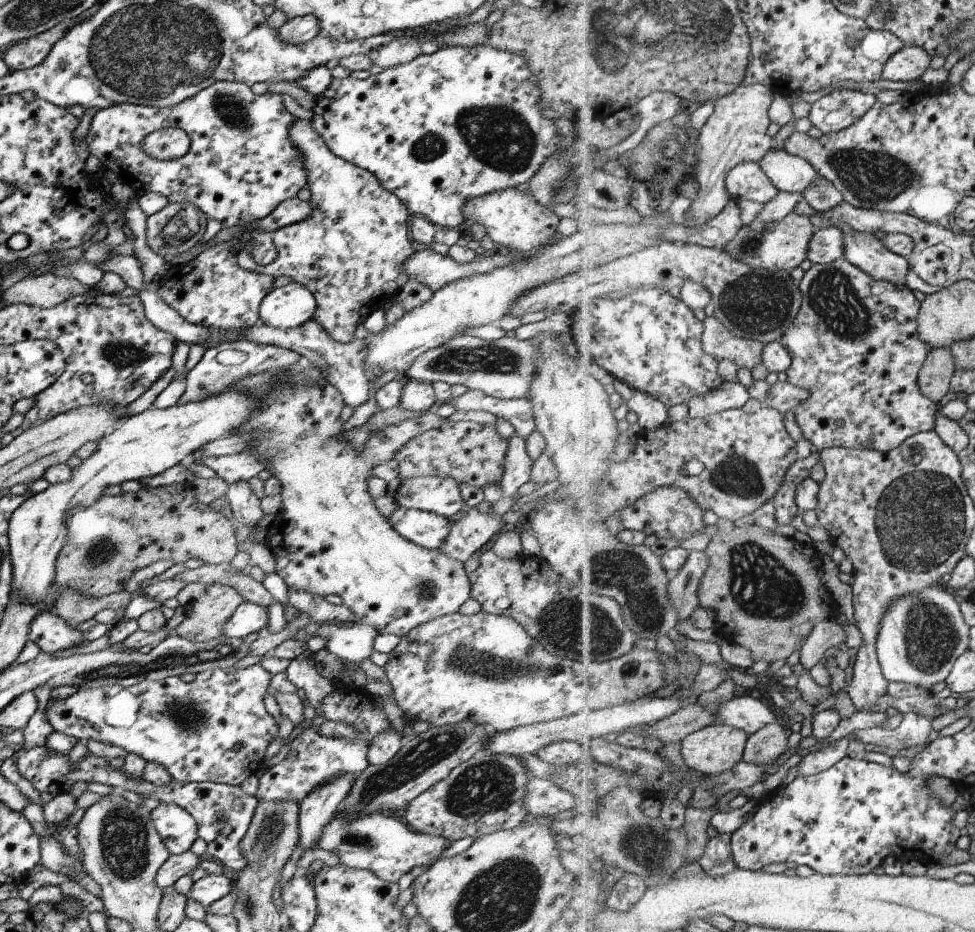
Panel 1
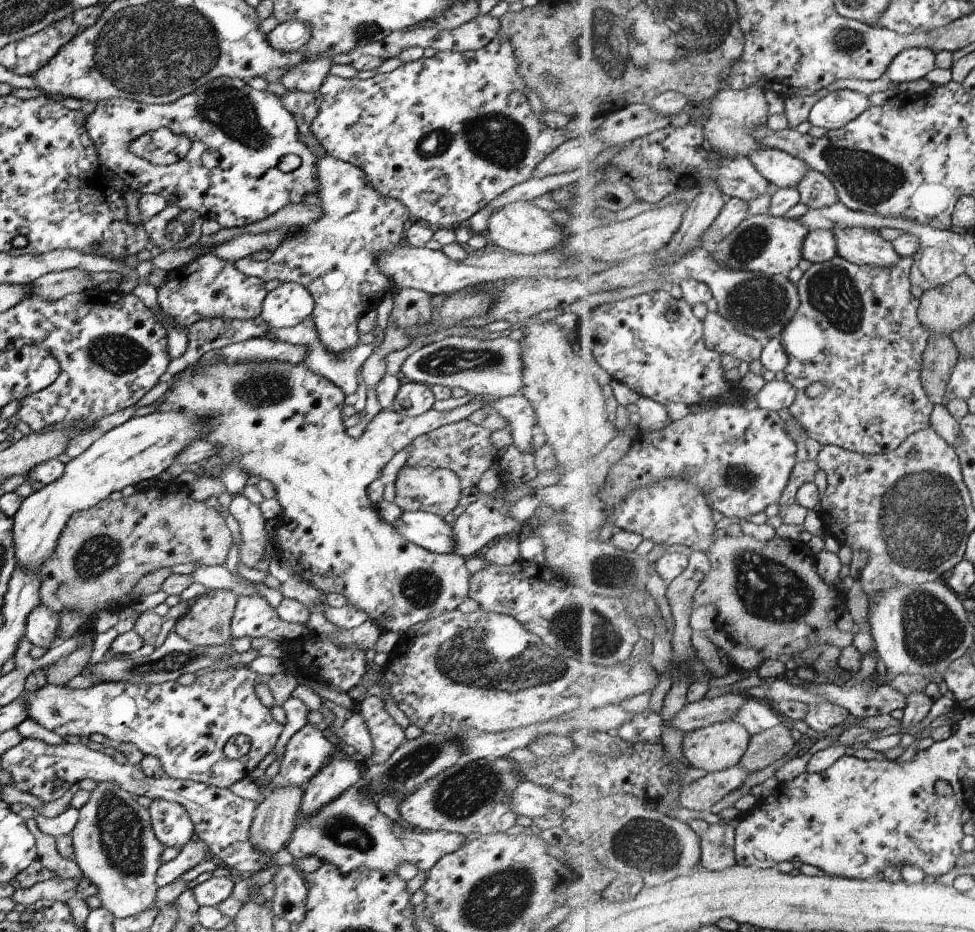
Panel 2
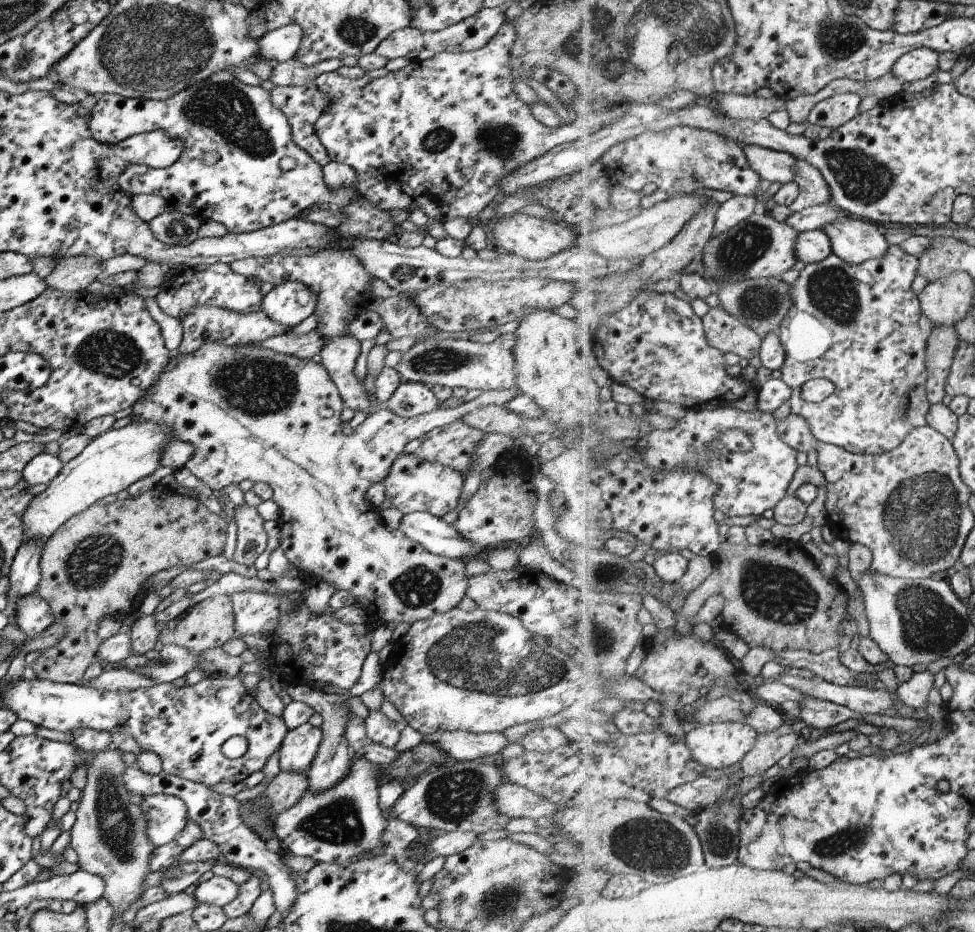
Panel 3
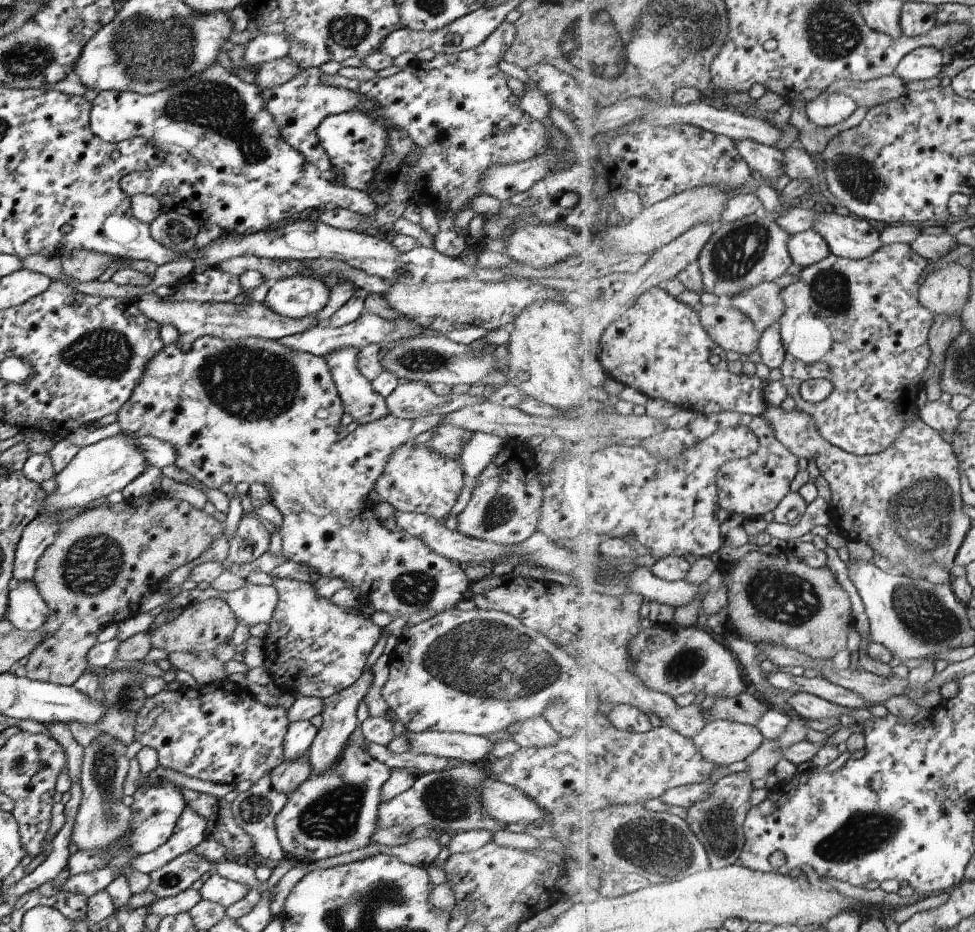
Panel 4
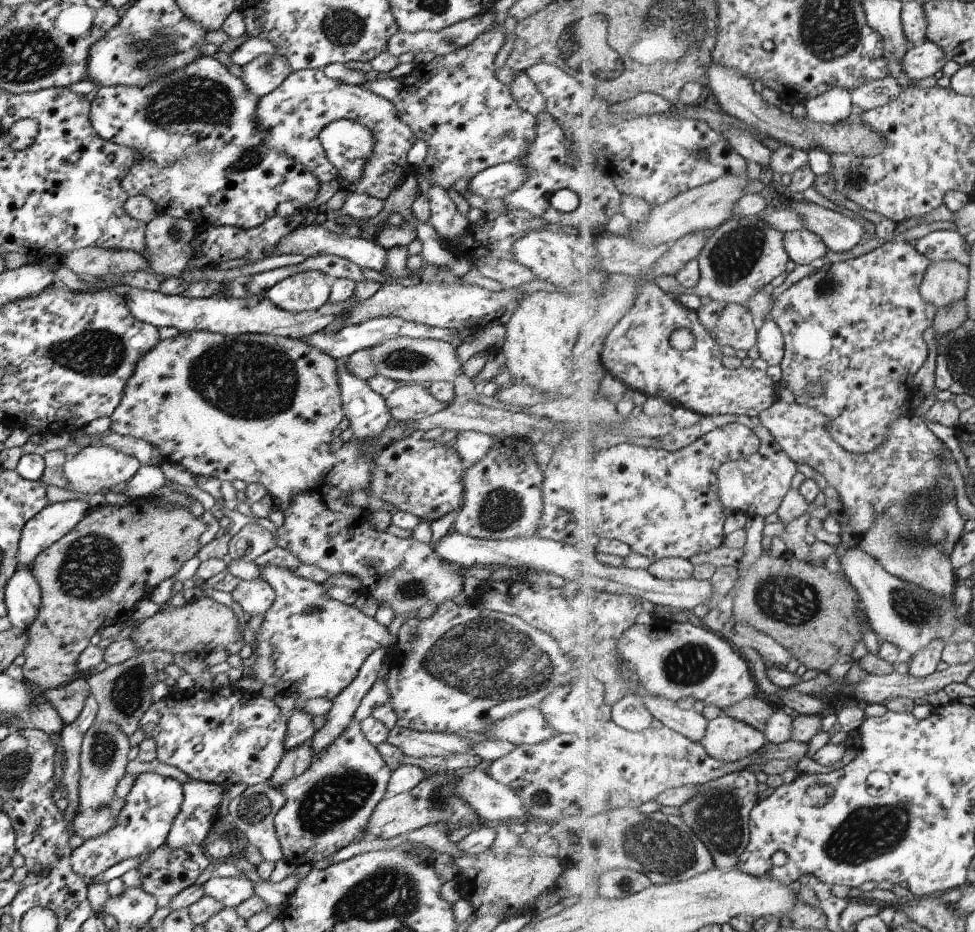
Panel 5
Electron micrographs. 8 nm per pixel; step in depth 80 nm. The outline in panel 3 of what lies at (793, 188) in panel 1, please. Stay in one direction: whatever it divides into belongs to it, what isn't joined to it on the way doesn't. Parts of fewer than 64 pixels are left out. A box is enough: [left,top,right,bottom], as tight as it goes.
[742,145,796,185]

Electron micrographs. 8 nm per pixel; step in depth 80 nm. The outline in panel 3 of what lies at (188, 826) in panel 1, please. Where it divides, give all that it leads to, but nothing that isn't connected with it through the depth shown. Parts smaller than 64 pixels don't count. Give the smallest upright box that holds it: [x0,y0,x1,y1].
[138,795,187,847]

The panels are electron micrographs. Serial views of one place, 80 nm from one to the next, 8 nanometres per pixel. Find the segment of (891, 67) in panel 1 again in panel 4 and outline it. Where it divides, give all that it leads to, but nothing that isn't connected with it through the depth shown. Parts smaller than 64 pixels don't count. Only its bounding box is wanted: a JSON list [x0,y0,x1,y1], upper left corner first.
[897,46,945,82]

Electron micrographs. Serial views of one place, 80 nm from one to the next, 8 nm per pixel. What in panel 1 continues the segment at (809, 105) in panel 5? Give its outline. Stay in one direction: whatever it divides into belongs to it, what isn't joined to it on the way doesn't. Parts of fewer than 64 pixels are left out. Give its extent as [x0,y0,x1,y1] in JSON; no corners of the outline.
[808,90,877,135]

